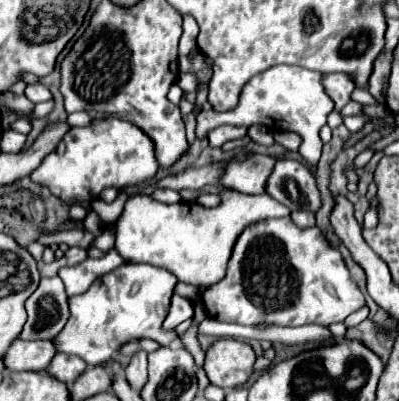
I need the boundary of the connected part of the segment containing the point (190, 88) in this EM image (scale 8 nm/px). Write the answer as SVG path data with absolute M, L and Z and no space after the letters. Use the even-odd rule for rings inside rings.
M189 72L189 74L179 74L177 84L183 88L185 96L189 96L189 94L195 96L195 92L197 92L197 76L193 76L193 72Z

